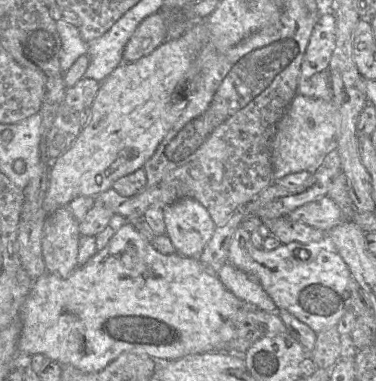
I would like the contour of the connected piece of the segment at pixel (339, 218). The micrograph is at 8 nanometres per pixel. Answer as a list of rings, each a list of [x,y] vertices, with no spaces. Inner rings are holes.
[[[326,195],[298,207],[288,215],[288,218],[329,232],[344,221],[344,214],[339,206]]]

